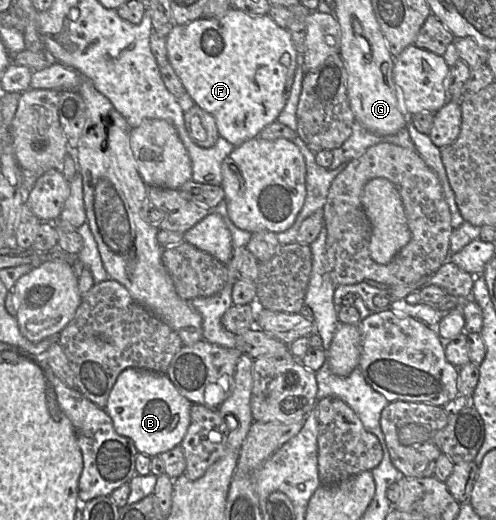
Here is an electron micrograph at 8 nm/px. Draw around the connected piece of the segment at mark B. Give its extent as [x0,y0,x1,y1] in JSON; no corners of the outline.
[104,368,191,458]

